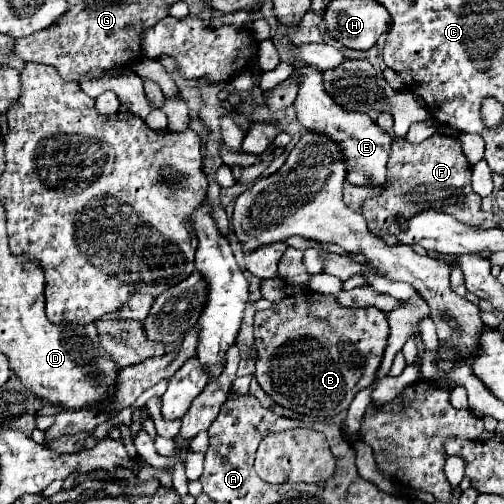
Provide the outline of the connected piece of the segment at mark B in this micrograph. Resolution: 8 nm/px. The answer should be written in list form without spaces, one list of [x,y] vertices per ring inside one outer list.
[[[299,294],[297,300],[283,298],[275,302],[275,308],[257,312],[253,318],[255,330],[255,378],[259,386],[281,406],[307,414],[313,418],[333,418],[345,412],[359,390],[369,386],[375,378],[379,362],[383,358],[383,350],[389,336],[389,324],[385,312],[379,308],[345,308],[331,294],[321,294],[313,298],[313,294]]]

